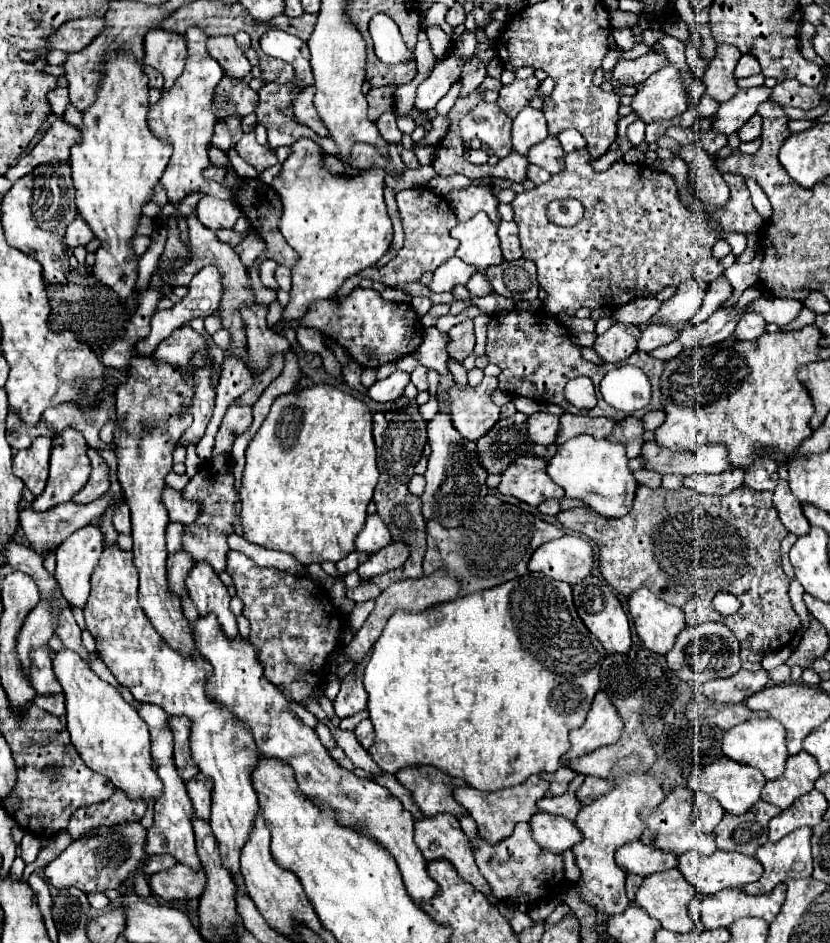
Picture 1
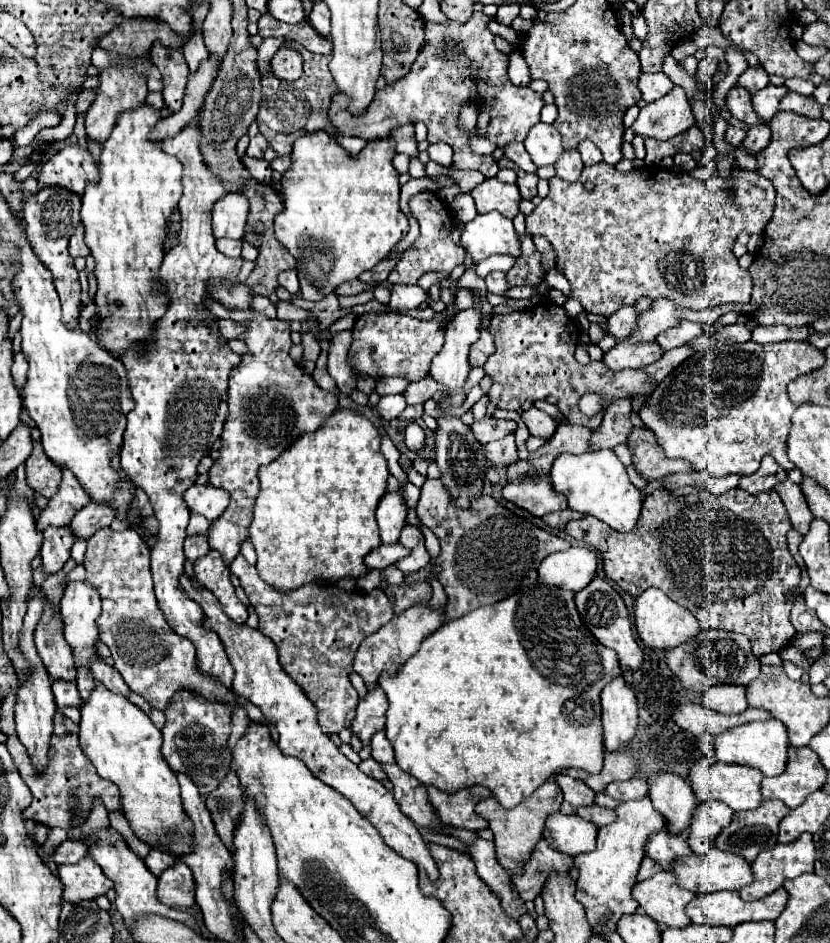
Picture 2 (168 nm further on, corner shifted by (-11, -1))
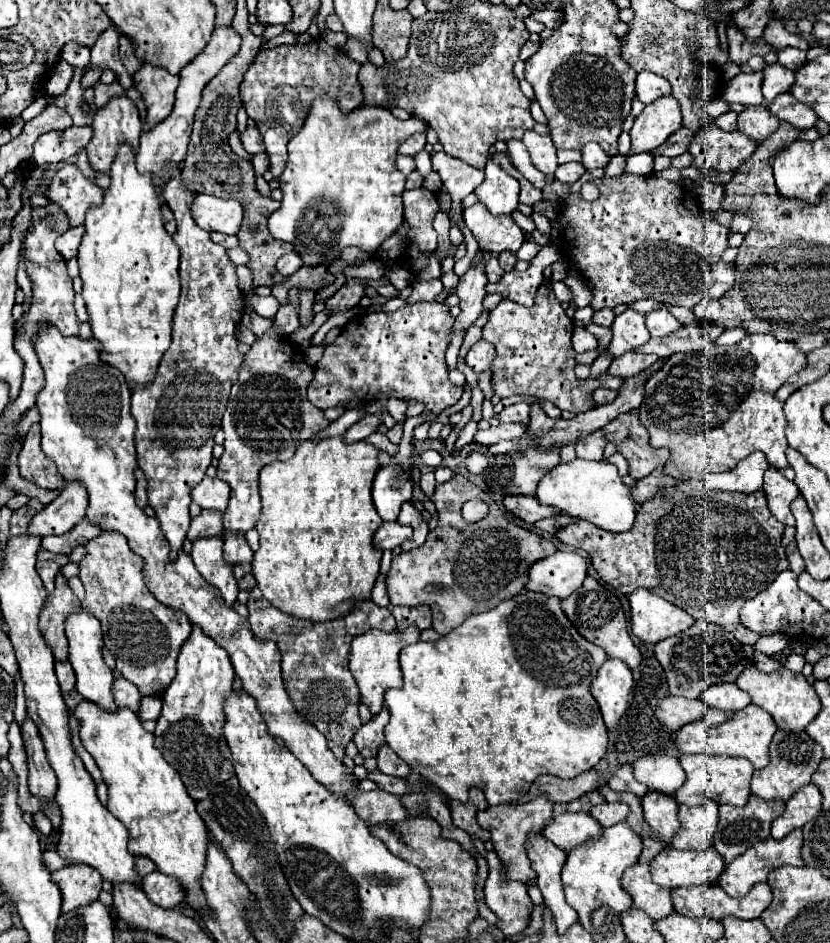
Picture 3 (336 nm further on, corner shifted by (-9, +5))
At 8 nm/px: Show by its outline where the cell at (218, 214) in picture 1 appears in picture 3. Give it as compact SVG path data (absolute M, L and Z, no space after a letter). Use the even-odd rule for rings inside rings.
M195 195L191 203L191 215L195 223L209 233L217 231L225 235L237 235L243 219L243 207L235 199Z

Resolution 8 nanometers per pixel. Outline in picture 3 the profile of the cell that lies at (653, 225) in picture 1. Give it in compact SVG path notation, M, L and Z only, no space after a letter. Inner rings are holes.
M585 173L577 183L571 185L571 195L563 201L559 221L563 225L561 249L571 253L579 273L595 285L591 303L595 311L605 307L613 309L621 303L633 303L637 299L653 299L663 305L681 305L693 309L701 299L717 299L733 287L735 265L723 263L719 257L727 249L729 229L711 221L689 193L663 177L639 177L623 173L613 179L593 179L589 173ZM587 181L593 181L599 187L599 199L591 203L581 197L581 185Z

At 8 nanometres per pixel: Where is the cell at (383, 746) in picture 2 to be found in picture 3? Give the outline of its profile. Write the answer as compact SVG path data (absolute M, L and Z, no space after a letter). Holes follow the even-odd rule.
M387 745L379 747L377 763L379 763L379 771L385 773L385 775L393 775L393 777L399 777L399 779L407 779L409 773L411 773L409 765L397 753L393 753L391 747L387 747Z

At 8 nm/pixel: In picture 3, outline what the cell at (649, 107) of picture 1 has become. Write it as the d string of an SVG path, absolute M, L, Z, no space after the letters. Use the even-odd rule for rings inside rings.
M663 97L647 105L643 113L635 119L631 135L631 155L653 153L661 143L667 141L671 133L681 127L681 111L675 97Z

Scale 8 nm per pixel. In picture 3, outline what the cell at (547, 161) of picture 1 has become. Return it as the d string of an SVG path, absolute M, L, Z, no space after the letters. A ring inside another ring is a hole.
M565 163L565 165L559 165L559 167L557 167L555 179L571 185L571 183L579 181L583 173L585 173L585 167L583 167L581 163Z

